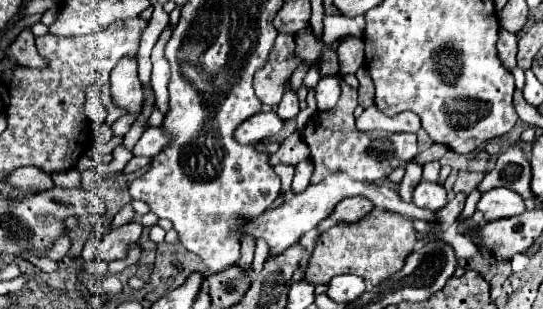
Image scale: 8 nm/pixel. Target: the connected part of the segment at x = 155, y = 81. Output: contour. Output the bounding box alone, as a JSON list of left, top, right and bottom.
[151,26,173,114]

